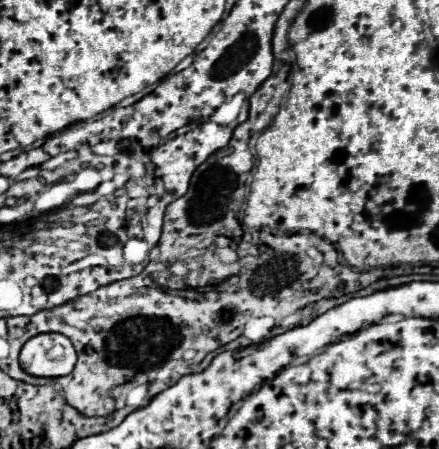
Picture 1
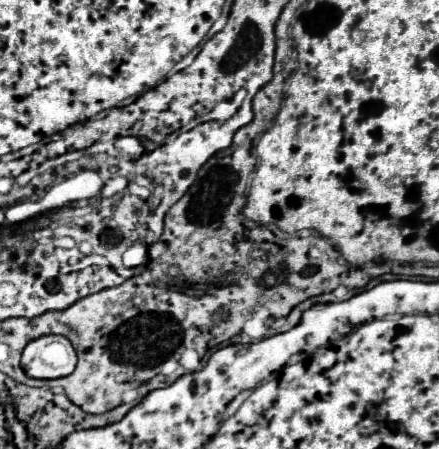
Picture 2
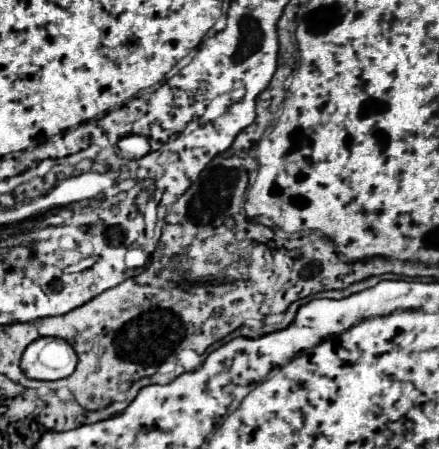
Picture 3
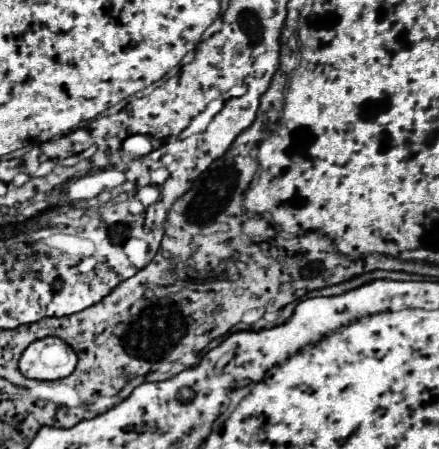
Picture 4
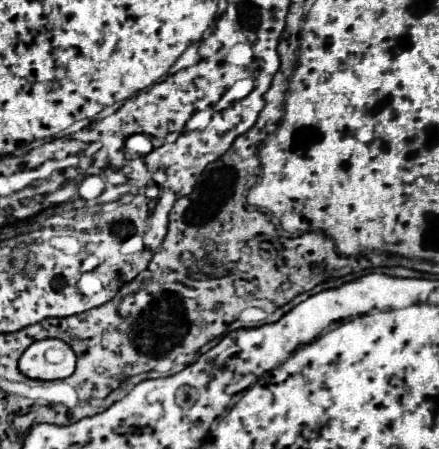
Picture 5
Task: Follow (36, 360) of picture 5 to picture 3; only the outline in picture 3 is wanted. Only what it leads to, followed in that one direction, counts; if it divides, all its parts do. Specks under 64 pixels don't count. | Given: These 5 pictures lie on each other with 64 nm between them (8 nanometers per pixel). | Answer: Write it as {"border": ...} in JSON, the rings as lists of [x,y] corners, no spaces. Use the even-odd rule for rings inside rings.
{"border":[[[40,338],[24,350],[20,368],[34,380],[68,378],[76,368],[76,352],[66,340]]]}

